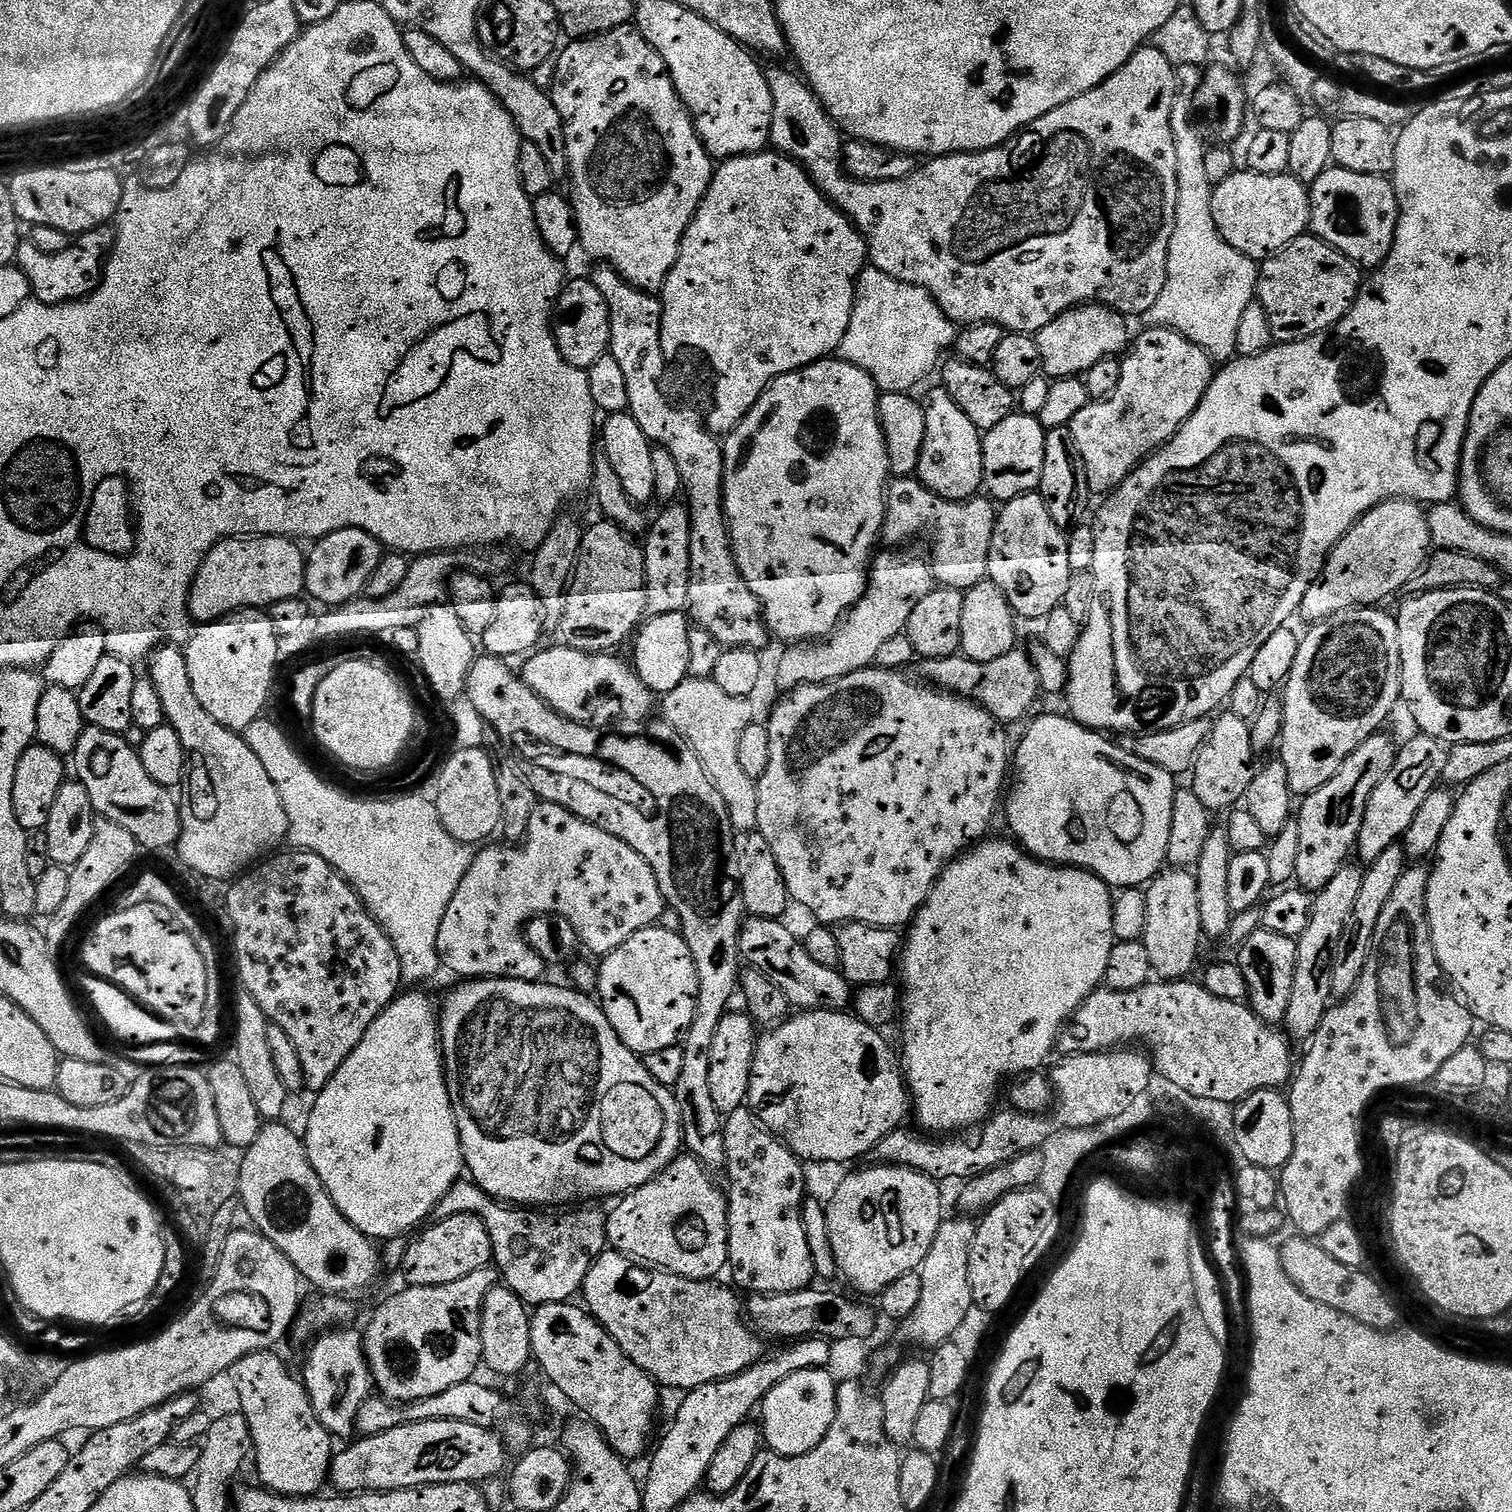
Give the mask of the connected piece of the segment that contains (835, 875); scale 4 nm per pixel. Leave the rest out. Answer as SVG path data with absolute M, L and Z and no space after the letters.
M873 666L825 684L803 684L780 698L784 700L777 702L772 717L766 720L770 734L770 763L766 766L766 774L762 774L756 785L756 831L766 838L766 842L770 842L770 850L774 850L774 858L778 858L789 897L795 903L797 900L816 919L813 921L824 926L862 922L879 928L900 930L911 925L916 918L916 911L928 901L936 879L944 873L945 867L989 835L988 827L996 816L996 803L999 800L1001 803L1010 776L1010 744L1008 748L1005 725L970 700L961 700L958 696L925 686L915 679L907 680L904 676L907 675L903 671L891 672Z

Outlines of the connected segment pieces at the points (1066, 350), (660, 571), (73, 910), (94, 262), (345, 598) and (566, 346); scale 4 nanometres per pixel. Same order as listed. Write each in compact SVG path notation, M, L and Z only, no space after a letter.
M1095 302L1063 312L1057 320L1050 322L1050 326L1042 326L1042 330L1035 333L1043 375L1048 378L1079 377L1099 360L1119 357L1130 344L1124 323L1126 320L1121 313Z
M680 502L661 508L664 509L657 514L653 524L651 521L643 537L645 540L642 540L646 606L649 613L657 616L684 612L690 598L690 514Z
M97 819L94 826L94 838L90 838L90 847L70 869L70 894L66 894L66 902L62 902L62 910L58 910L58 914L47 921L47 935L53 941L62 939L79 922L80 915L103 892L110 891L131 870L132 863L136 860L136 852L138 853L138 845L134 834L130 834L130 830L122 830L118 822Z
M108 226L85 232L78 242L69 243L62 254L42 254L38 246L22 242L16 251L14 264L22 270L22 274L26 274L35 299L43 304L68 304L72 300L84 299L100 284L108 254L115 243L116 233Z
M347 528L331 532L329 536L321 536L306 552L304 586L307 595L317 605L328 604L324 606L349 604L350 601L363 597L368 591L370 578L374 578L374 570L378 570L385 555L386 549L380 541L357 528Z
M569 279L556 299L556 306L552 310L552 337L556 339L558 350L566 362L575 368L588 369L598 362L598 358L609 355L612 339L610 338L610 306L606 306L606 298L594 286L591 279L584 280Z

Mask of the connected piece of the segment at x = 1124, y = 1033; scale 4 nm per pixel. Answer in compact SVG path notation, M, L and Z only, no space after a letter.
M1185 978L1149 982L1138 986L1138 990L1129 992L1119 992L1107 986L1097 988L1064 1025L1055 1051L1065 1057L1111 1052L1132 1045L1143 1046L1150 1053L1155 1071L1170 1079L1179 1089L1186 1090L1195 1097L1212 1098L1232 1105L1239 1104L1250 1093L1263 1088L1283 1089L1294 1076L1293 1045L1289 1037L1279 1027L1260 1020L1247 1003L1214 998L1214 994L1210 994L1203 983L1196 981L1195 984L1194 981L1195 979Z

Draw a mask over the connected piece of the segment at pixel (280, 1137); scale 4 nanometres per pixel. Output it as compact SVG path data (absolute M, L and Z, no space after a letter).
M268 1122L261 1127L258 1138L254 1138L254 1142L243 1153L240 1160L241 1178L239 1200L243 1211L248 1212L248 1216L253 1220L255 1227L266 1238L270 1238L270 1242L274 1242L274 1246L278 1246L278 1250L282 1250L282 1254L286 1254L286 1258L290 1258L290 1262L299 1270L301 1277L305 1281L308 1280L317 1288L317 1293L327 1294L330 1296L343 1296L345 1298L355 1297L355 1292L364 1292L376 1279L380 1276L380 1268L382 1269L382 1252L379 1247L369 1237L363 1236L361 1232L355 1228L351 1222L342 1214L342 1210L338 1210L338 1206L334 1206L334 1198L330 1198L330 1194L326 1190L326 1186L322 1186L322 1178L318 1178L318 1174L314 1170L314 1166L310 1166L310 1158L308 1151L304 1149L304 1141L301 1133L295 1132L292 1128L287 1128L284 1122Z

